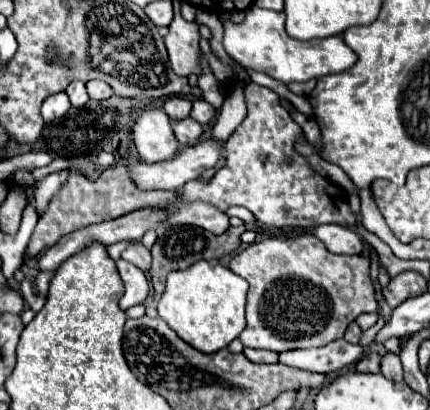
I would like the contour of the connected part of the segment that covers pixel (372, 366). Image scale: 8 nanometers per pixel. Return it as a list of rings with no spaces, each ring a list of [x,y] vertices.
[[[367,350],[367,354],[355,364],[357,372],[369,372],[369,374],[377,374],[379,372],[379,354],[377,352],[371,352]]]

